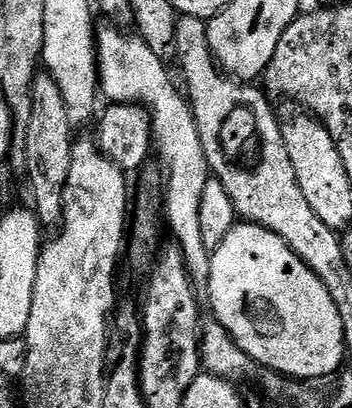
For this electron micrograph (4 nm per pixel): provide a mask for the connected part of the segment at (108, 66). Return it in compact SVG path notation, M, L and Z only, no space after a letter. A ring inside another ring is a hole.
M118 25L99 26L96 31L96 56L98 62L98 85L103 96L107 95L110 103L129 103L145 107L150 113L152 124L152 147L162 158L162 163L170 167L170 176L166 179L166 203L164 199L164 219L170 222L168 231L174 234L173 242L182 250L182 257L186 262L186 271L189 273L195 288L202 289L210 282L210 256L212 252L204 249L204 241L200 237L200 196L204 193L204 185L212 177L208 157L204 157L204 145L200 145L198 126L194 120L194 113L183 92L170 80L166 72L167 64L137 34L125 35L123 28Z

